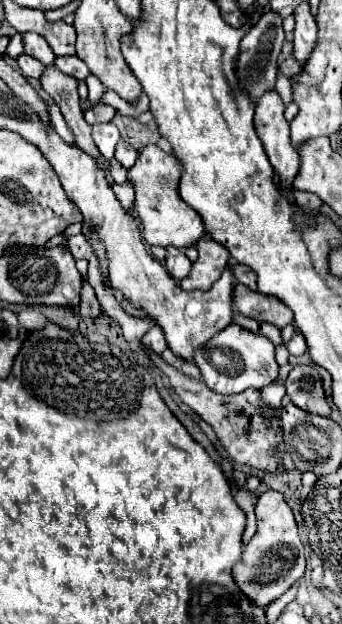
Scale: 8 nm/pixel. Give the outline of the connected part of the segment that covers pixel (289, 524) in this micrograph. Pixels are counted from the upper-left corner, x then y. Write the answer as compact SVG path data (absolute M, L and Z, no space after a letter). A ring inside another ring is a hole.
M276 490L264 492L256 500L254 510L258 530L252 536L250 544L244 548L240 564L234 566L234 580L248 598L252 598L260 606L266 606L270 600L286 592L292 586L292 582L302 578L306 570L306 550L300 540L294 514L280 492Z

